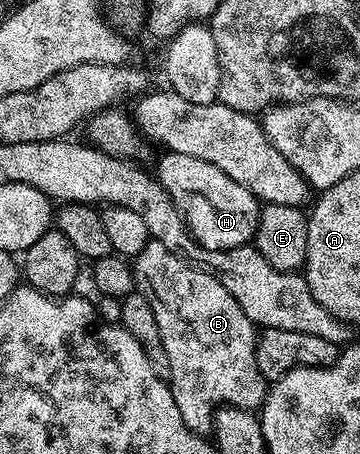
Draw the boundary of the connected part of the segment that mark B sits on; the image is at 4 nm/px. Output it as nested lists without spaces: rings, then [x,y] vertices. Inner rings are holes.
[[[154,239],[147,242],[140,257],[134,258],[133,272],[138,288],[149,299],[153,315],[157,315],[157,331],[161,333],[161,353],[167,356],[167,369],[171,372],[171,394],[181,411],[181,419],[195,433],[207,435],[212,432],[215,410],[232,405],[238,409],[258,410],[267,397],[268,382],[257,371],[255,338],[257,326],[250,321],[229,291],[212,273],[189,265],[165,243]]]

